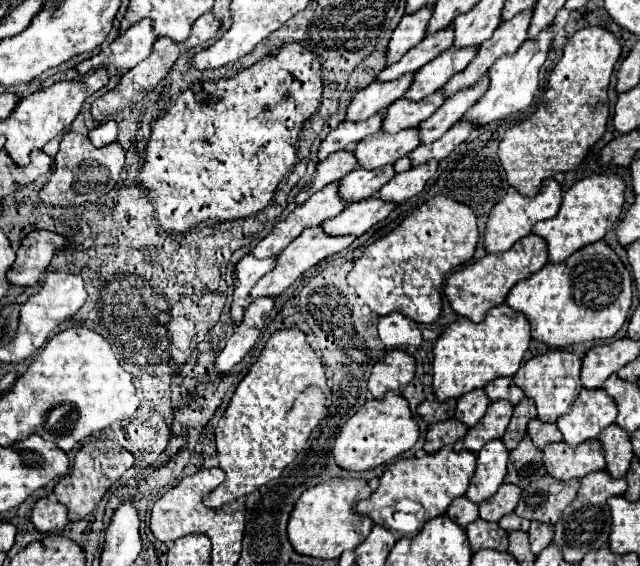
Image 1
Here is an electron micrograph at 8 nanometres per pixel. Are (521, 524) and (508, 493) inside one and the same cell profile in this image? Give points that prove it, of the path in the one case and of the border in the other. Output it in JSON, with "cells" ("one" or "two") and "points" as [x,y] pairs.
{"cells":"two","points":[[499,523],[499,520],[501,520],[503,516],[509,515],[511,514],[511,512],[514,512]]}

